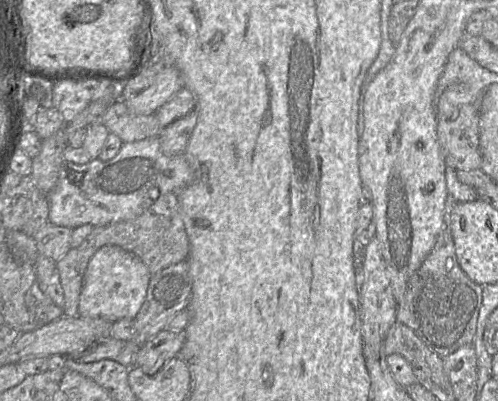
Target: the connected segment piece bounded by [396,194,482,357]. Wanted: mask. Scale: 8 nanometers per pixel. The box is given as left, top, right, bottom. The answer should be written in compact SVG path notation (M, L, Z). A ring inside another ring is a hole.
M448 194L443 226L436 243L421 266L408 279L396 313L396 321L412 329L440 357L446 357L462 346L472 345L482 304L482 286L463 272L455 253L451 213L457 203Z

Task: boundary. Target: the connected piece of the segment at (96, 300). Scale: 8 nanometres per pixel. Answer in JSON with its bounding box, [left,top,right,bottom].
[79,246,150,322]

